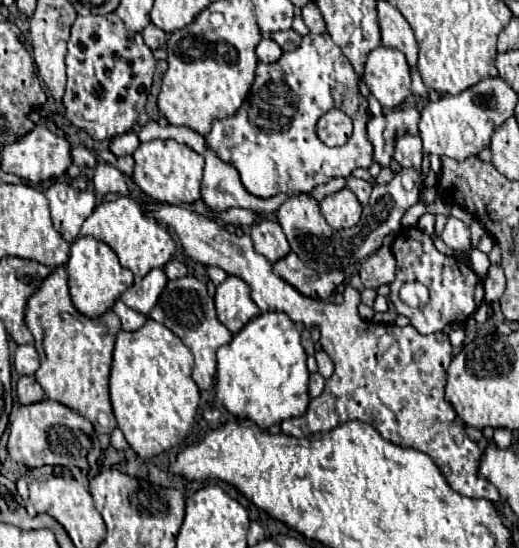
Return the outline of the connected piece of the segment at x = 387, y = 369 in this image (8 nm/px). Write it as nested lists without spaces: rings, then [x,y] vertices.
[[[147,204],[143,210],[151,214],[161,226],[177,232],[189,258],[205,266],[219,266],[229,276],[239,276],[245,280],[251,288],[251,298],[261,308],[261,312],[285,312],[295,324],[303,324],[307,328],[319,326],[321,346],[333,360],[335,372],[325,382],[321,396],[311,400],[303,418],[281,422],[283,434],[295,436],[299,428],[303,430],[303,436],[325,432],[327,426],[335,428],[357,418],[377,428],[385,440],[431,456],[443,470],[449,486],[459,494],[469,498],[487,498],[499,506],[499,492],[489,480],[479,476],[479,444],[467,438],[463,420],[445,400],[447,368],[453,358],[447,334],[435,332],[423,336],[413,326],[401,328],[395,324],[375,324],[361,320],[357,314],[357,306],[361,302],[359,292],[351,284],[345,286],[345,300],[341,306],[307,298],[291,284],[283,282],[283,278],[275,276],[271,262],[255,252],[247,234],[229,234],[215,218],[171,204]]]

